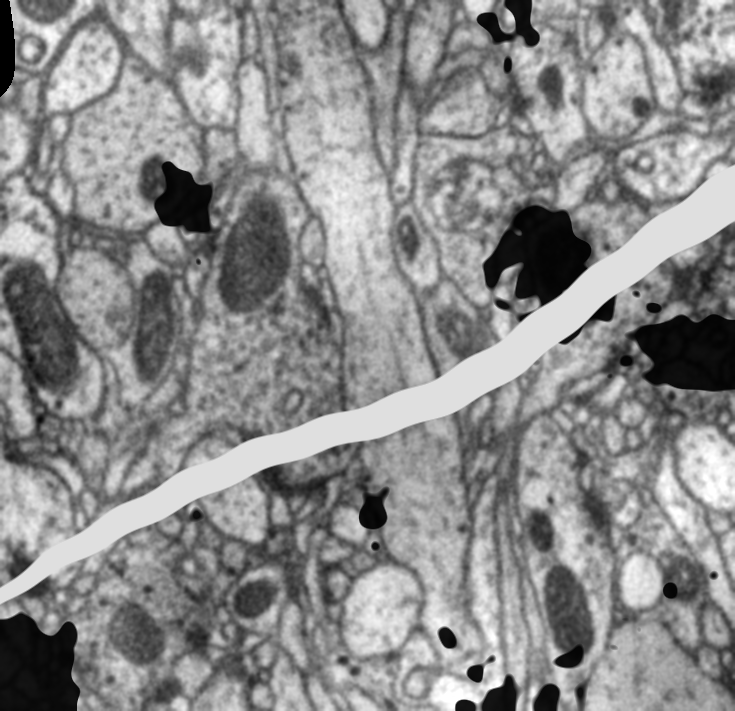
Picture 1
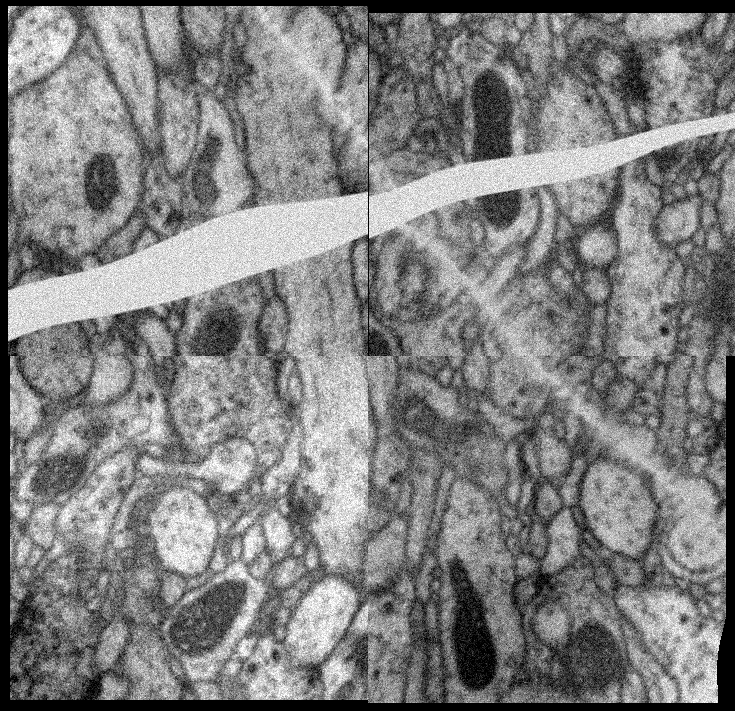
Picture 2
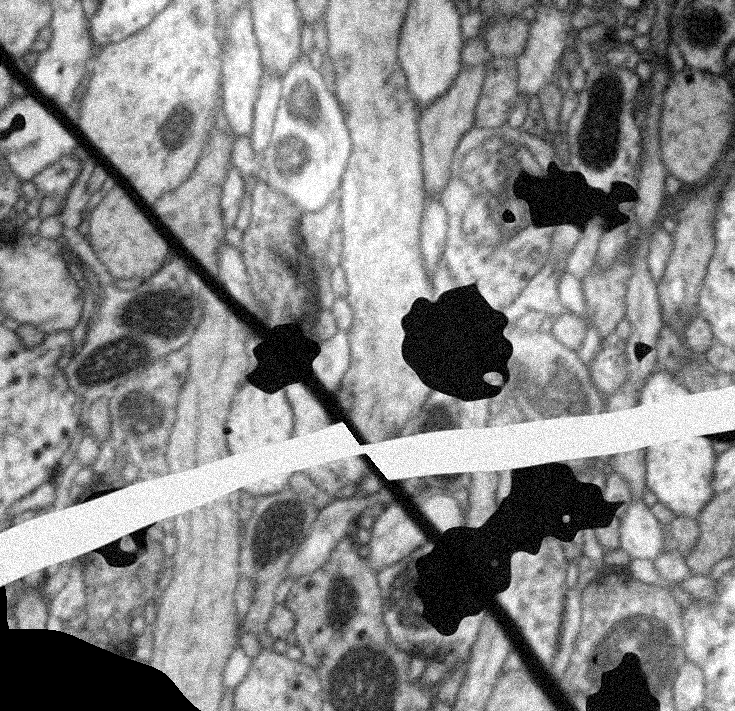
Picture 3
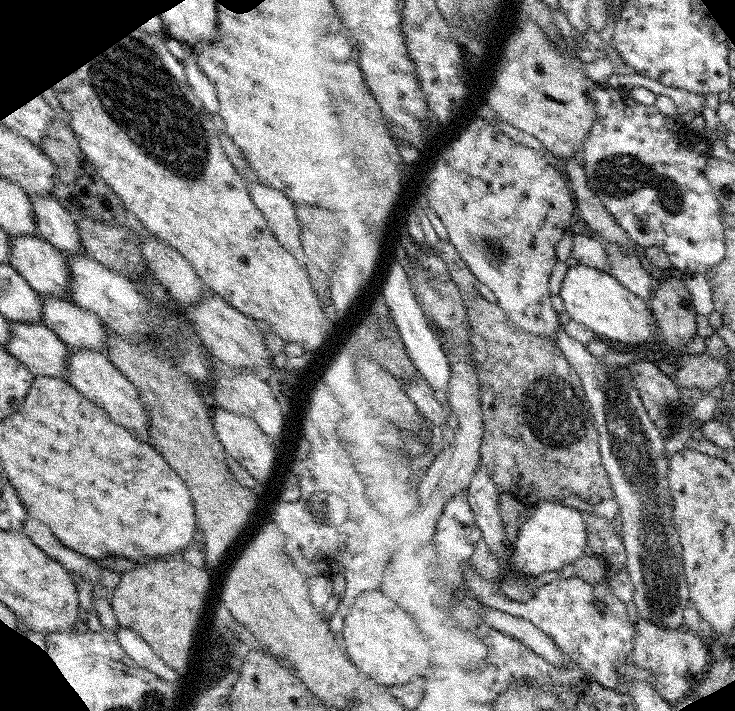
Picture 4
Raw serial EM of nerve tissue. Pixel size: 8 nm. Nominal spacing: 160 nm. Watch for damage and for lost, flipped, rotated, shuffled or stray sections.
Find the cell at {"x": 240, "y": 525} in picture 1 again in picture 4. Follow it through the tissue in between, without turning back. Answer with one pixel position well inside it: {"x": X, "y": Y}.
{"x": 382, "y": 640}

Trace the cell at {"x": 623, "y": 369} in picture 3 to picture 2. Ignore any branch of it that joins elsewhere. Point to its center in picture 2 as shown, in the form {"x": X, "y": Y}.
{"x": 555, "y": 458}

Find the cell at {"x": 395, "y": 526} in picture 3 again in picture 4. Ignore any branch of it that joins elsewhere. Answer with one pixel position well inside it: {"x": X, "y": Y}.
{"x": 556, "y": 536}

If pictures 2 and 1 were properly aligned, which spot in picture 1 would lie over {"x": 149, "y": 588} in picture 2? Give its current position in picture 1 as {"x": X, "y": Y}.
{"x": 215, "y": 563}

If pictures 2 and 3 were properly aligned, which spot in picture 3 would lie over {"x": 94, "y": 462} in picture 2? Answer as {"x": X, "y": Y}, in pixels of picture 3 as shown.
{"x": 162, "y": 339}

